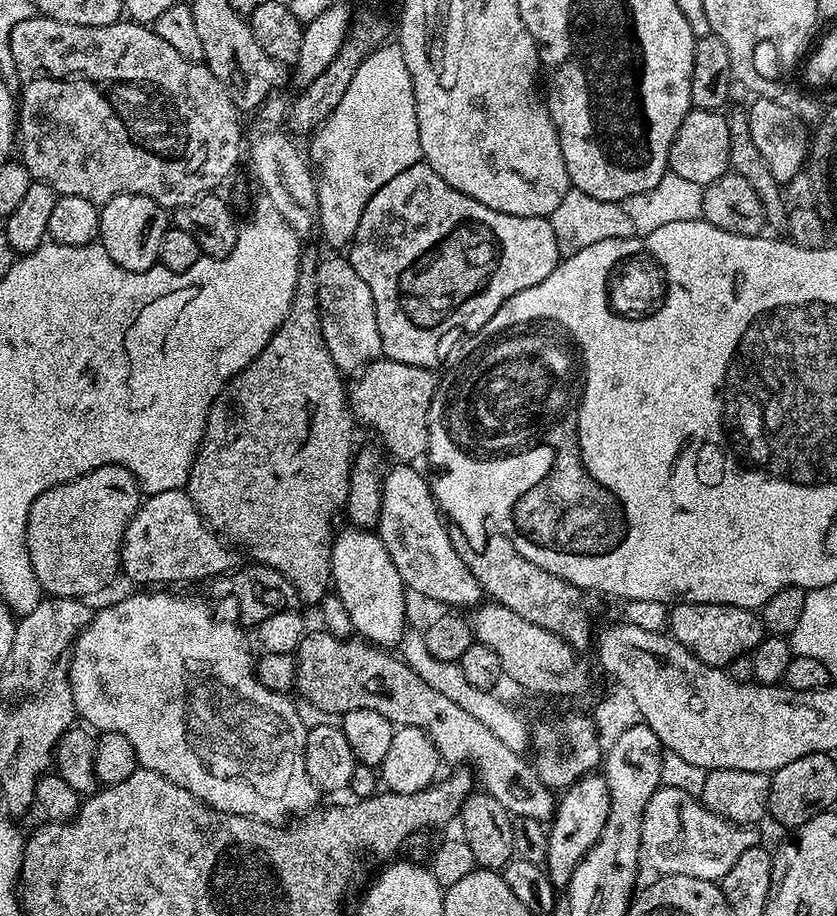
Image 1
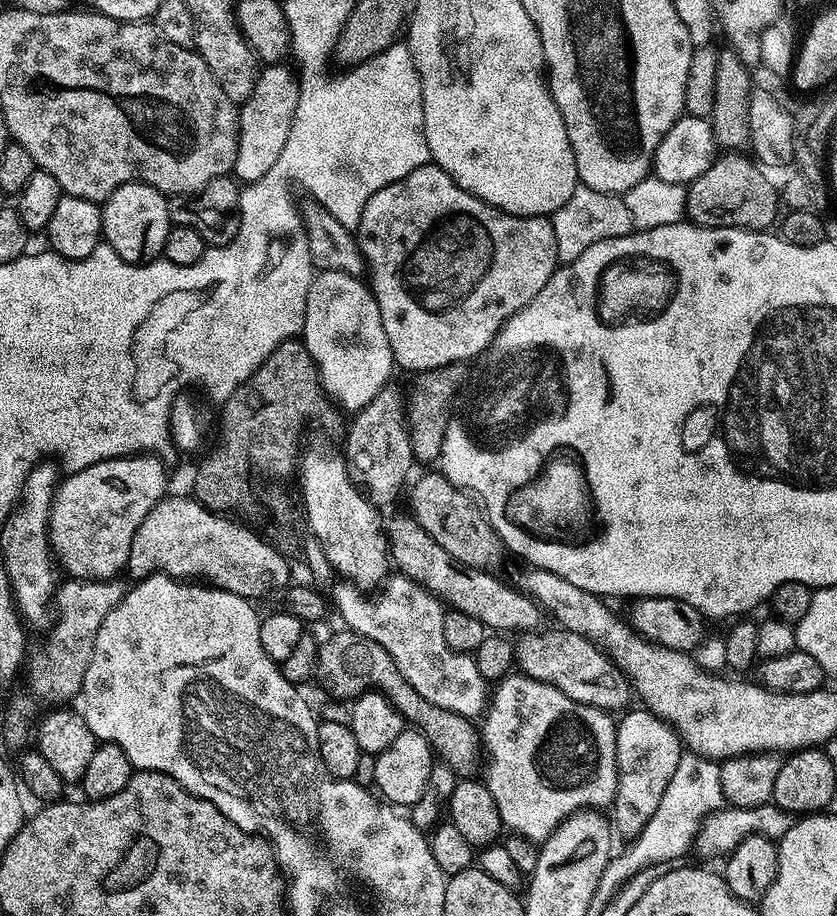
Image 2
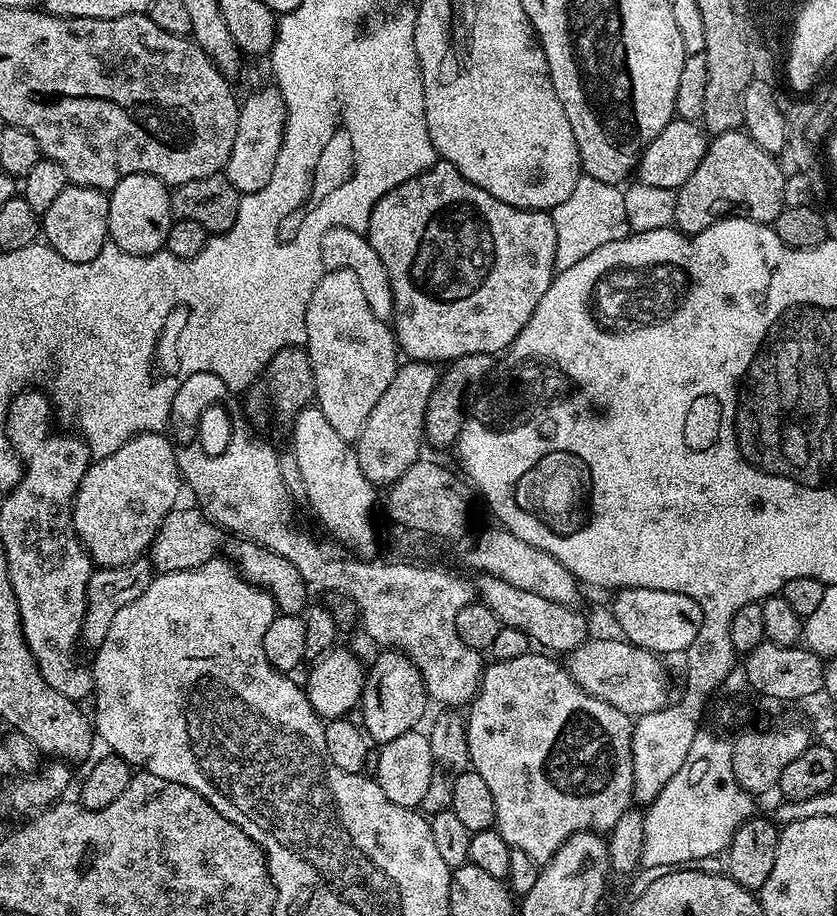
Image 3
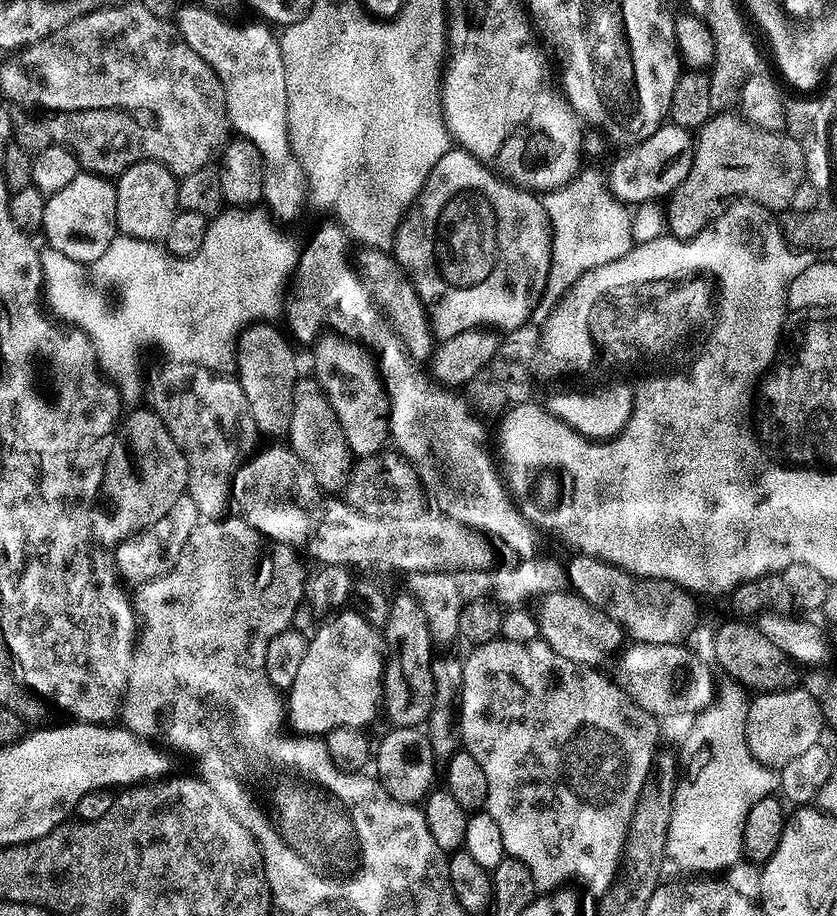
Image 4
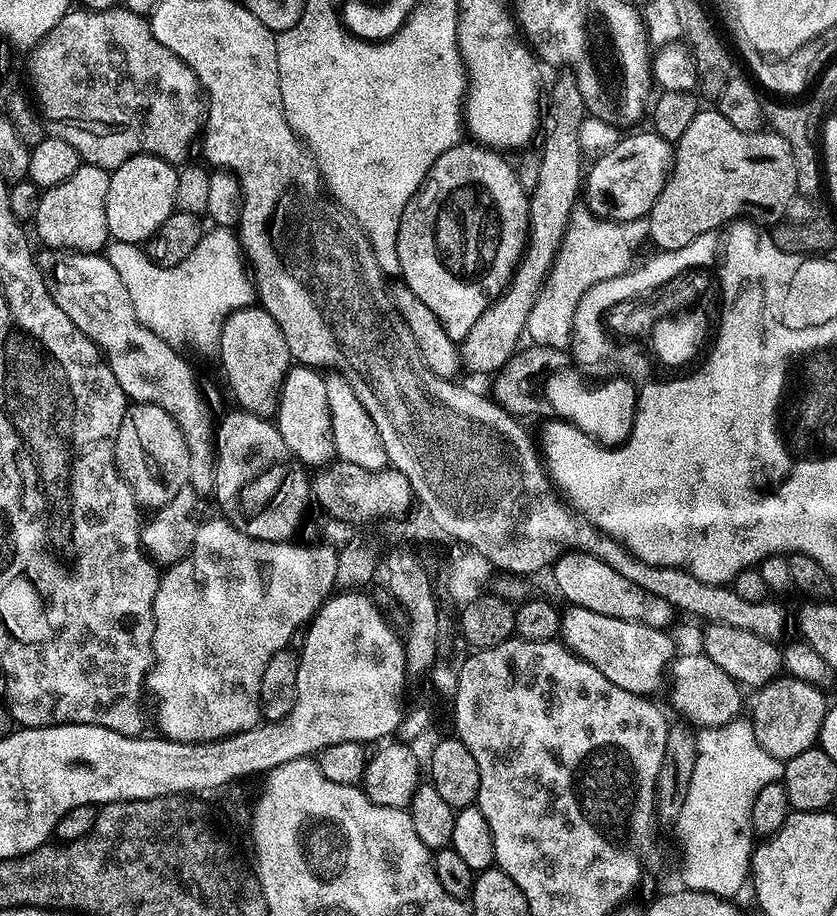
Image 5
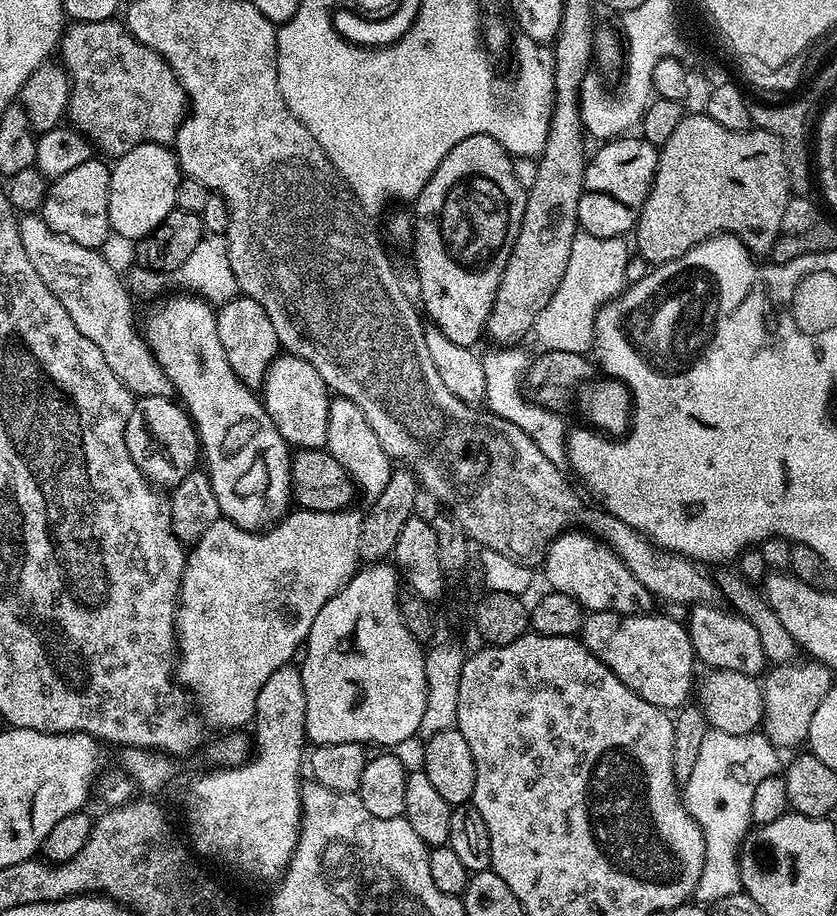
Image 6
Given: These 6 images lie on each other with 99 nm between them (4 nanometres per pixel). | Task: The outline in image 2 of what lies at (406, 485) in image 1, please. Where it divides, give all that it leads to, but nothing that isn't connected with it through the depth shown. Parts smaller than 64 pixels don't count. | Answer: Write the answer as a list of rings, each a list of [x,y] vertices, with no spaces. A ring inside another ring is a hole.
[[[415,518],[404,520],[396,529],[391,529],[390,560],[395,567],[396,564],[400,567],[397,568],[399,575],[409,576],[414,582],[421,584],[425,590],[434,593],[451,611],[470,614],[470,618],[478,618],[478,622],[482,622],[485,628],[493,633],[512,634],[515,629],[518,630],[517,632],[524,632],[535,629],[539,625],[536,623],[539,622],[540,616],[542,617],[542,609],[527,591],[515,592],[506,581],[491,576],[493,573],[483,568],[465,568],[464,565],[453,560],[450,554],[446,554],[446,550],[442,550],[442,546],[438,546],[438,542],[430,538],[430,534]]]

